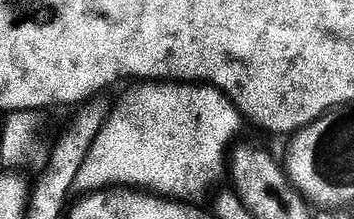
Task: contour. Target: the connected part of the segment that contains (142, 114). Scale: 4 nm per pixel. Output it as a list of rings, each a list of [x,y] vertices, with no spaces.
[[[138,81],[135,87],[123,97],[122,101],[113,106],[109,117],[106,119],[104,129],[100,129],[100,137],[92,145],[88,157],[84,157],[84,165],[76,173],[74,186],[82,193],[97,193],[103,189],[141,189],[146,193],[153,193],[159,197],[169,197],[174,201],[198,201],[209,187],[214,187],[222,179],[222,174],[228,171],[228,152],[231,150],[230,142],[242,131],[244,120],[234,102],[223,91],[211,87],[201,81]]]

